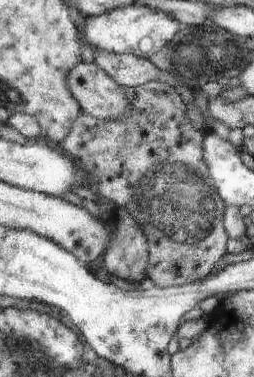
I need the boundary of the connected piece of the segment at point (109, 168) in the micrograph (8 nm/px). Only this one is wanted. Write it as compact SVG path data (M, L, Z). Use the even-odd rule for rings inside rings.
M150 81L142 87L124 88L130 97L130 111L116 121L94 119L82 110L73 128L62 139L62 152L74 159L96 183L96 191L108 202L124 209L145 229L149 241L149 285L182 287L210 278L230 255L230 237L225 231L226 203L209 182L205 151L201 146L204 133L190 125L186 106L176 90L160 81Z

